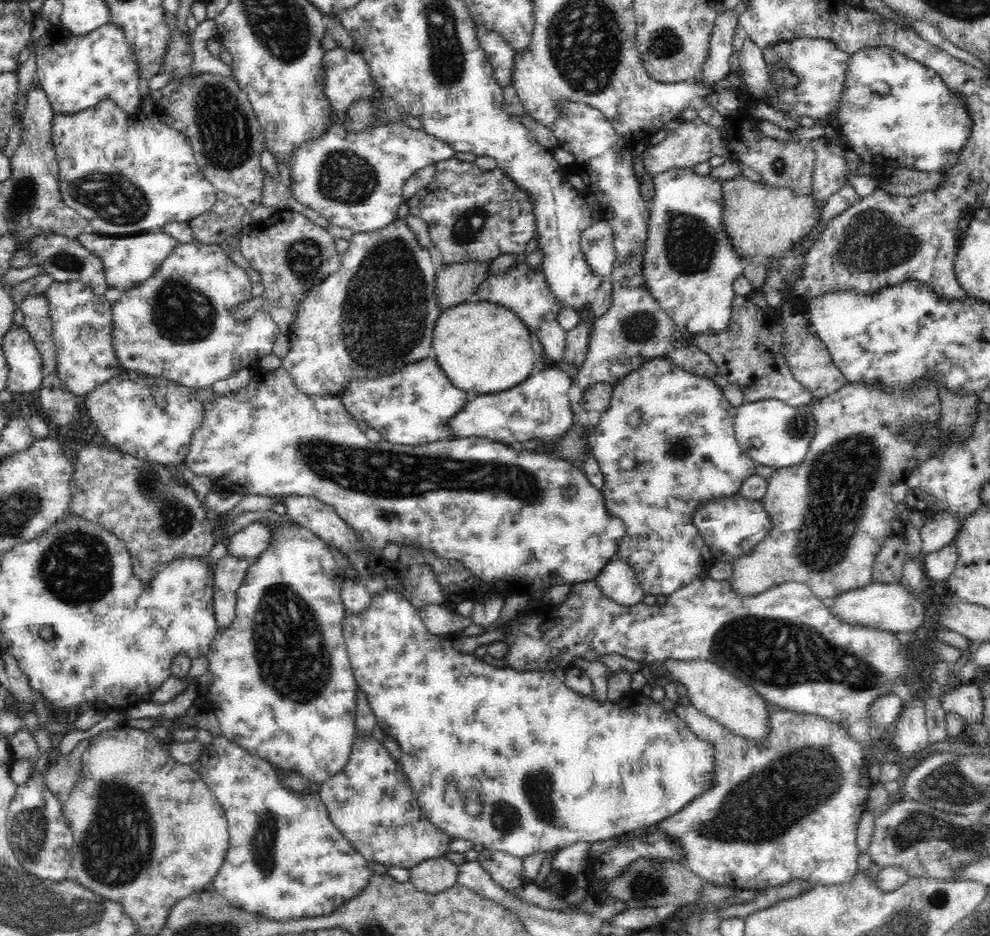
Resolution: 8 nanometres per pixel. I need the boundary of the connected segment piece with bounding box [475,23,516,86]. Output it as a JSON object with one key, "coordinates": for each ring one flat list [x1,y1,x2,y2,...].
{"coordinates":[[475,24,478,29,479,42,494,71,494,79,500,86,508,86,514,82,514,56,516,51,500,34]]}

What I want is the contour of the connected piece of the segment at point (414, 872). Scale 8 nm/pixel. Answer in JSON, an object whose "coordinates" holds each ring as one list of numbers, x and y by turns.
{"coordinates":[[445,857,430,858,410,870,409,882,418,891,440,893,456,886,458,865,446,861]]}

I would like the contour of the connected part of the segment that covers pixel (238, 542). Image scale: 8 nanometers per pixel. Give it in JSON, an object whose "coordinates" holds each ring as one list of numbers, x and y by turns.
{"coordinates":[[254,522,230,537,227,554,238,558,248,558,254,564,274,537,275,528,271,524]]}

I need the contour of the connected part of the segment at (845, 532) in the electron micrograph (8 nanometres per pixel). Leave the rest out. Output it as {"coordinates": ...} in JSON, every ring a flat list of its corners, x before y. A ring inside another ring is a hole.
{"coordinates":[[928,371,925,375,922,375,919,379,916,379,916,384,912,384,912,386,908,386,908,388,904,388,904,390,899,390,898,387,892,387,892,390,887,390,887,388,883,386,881,382,872,382,872,384,871,382,848,383,844,387,840,387,840,390,838,390,837,392,830,394,827,398,822,398,820,400,814,401,811,404,811,412,812,412,812,415,814,416,815,422,817,423,817,428,815,431,815,435,812,437,811,444,809,445,807,457,804,458,804,462,796,466,776,469,775,472,767,478,767,483,768,483,767,491,765,495,759,499,759,501,763,503,763,506,766,506,768,515,770,515,772,518,771,533,768,533,768,536,764,538,763,541,760,541,759,544,756,545,755,548,752,549,750,553,746,553,745,555,739,556,732,562,733,573,731,574,731,577,729,578,729,582,730,582,730,585,733,587,733,589,739,595,752,596,755,594,762,594,762,592,764,592,765,590,768,590,769,588,772,588,772,586,778,586,780,583,794,581,794,582,804,583,806,586,810,587,811,591,818,598,829,602,832,600,832,598,838,597,839,594,847,593,848,591,858,589,863,586,868,586,868,583,873,581,872,580,872,565,873,565,873,562,875,561,876,555,879,553,880,547,884,544,884,541,886,541,887,538,890,538,896,535,903,536,905,532,906,522,901,521,901,519,898,517,896,513,895,506,897,504,894,503,892,499,890,498,890,493,889,493,890,489,892,488,892,486,894,486,894,484,898,484,901,481,905,481,909,474,909,471,912,470,913,467,916,466,917,464,920,464,920,462,922,462,922,460,924,460,926,456,930,456,930,454,934,452,934,448,936,448,936,444,938,444,937,442,935,442,935,438,940,437,940,436,935,436,935,434,938,434,938,420,941,418,941,401,939,398,938,389,936,388,935,384,932,383,932,380,930,377,931,374,932,374,932,371],[914,420,923,420,923,422,927,422,927,424,929,424,929,430,926,431,926,434,924,434,924,440,922,440,923,444,918,446,914,446,912,445,912,443,909,443,909,442,904,442,904,440,901,440,901,438,897,436,897,432,899,430,902,430,902,424,908,424,909,422,914,422]]}

